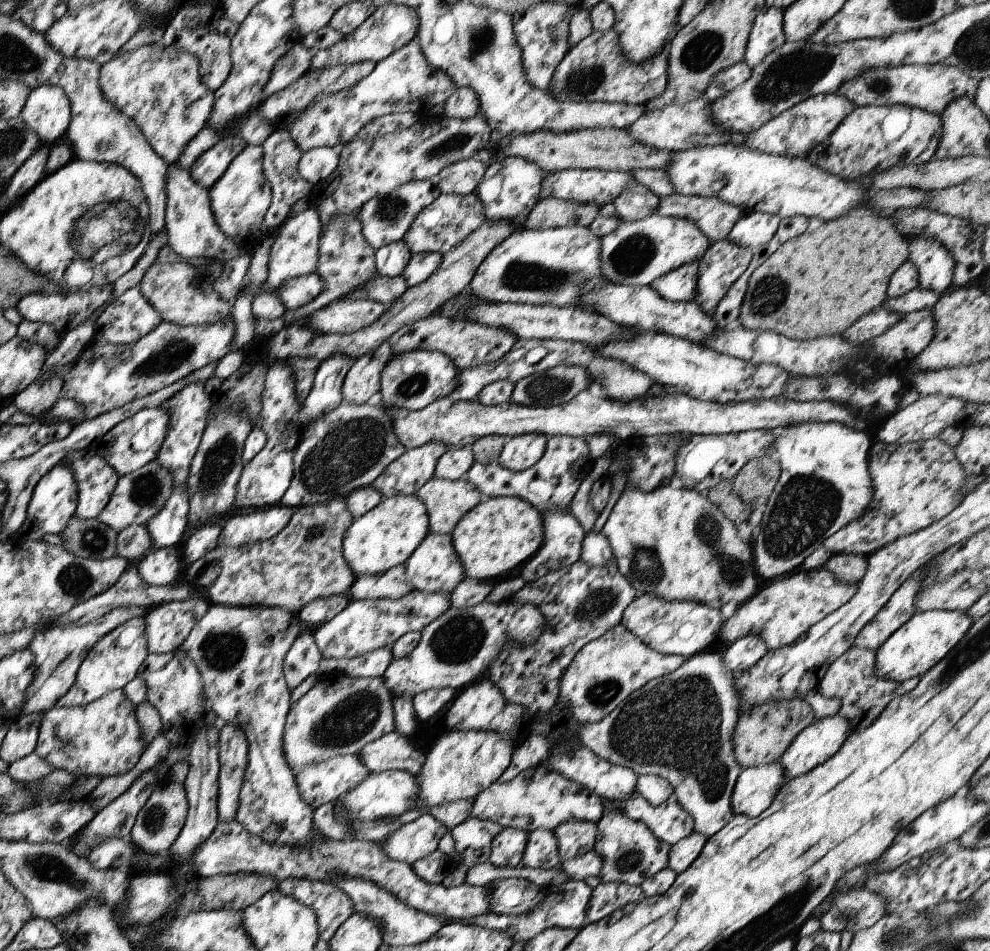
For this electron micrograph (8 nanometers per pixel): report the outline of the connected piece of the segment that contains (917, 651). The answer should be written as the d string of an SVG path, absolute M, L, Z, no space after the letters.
M958 610L916 611L898 628L876 652L876 676L884 680L904 682L910 678L922 677L930 668L938 664L964 639L973 621L968 614Z

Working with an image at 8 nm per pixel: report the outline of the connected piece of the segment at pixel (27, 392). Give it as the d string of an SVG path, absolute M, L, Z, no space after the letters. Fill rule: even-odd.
M55 376L46 382L32 383L20 392L11 401L15 407L30 414L30 416L42 416L48 412L55 402L59 399L59 394L64 386L64 381L60 376Z

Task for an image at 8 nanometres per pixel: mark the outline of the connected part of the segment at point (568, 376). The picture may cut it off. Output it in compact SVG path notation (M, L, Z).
M560 364L516 383L511 401L532 407L567 404L590 385L589 375L583 367Z

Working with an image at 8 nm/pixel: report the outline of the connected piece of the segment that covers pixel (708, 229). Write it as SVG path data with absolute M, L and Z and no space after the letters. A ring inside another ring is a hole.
M670 194L660 198L655 212L664 217L693 221L712 244L728 237L745 210L715 197Z

